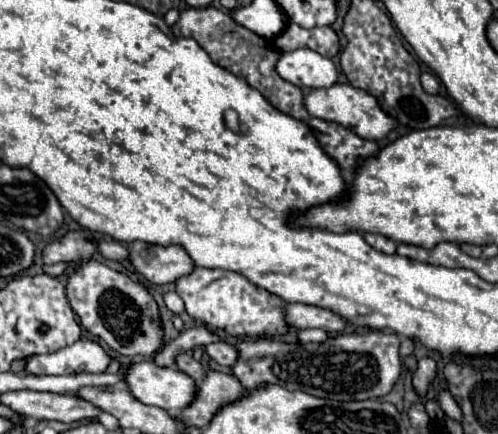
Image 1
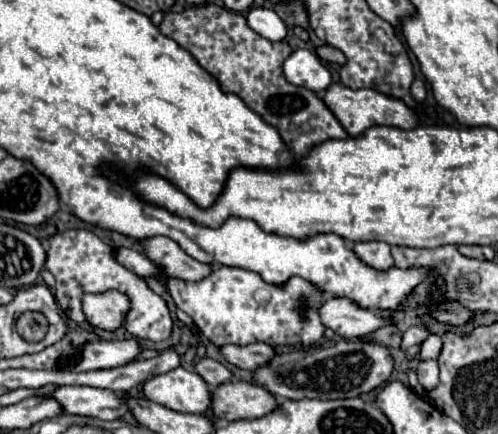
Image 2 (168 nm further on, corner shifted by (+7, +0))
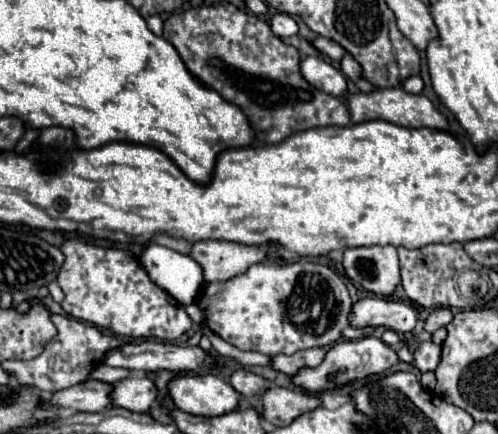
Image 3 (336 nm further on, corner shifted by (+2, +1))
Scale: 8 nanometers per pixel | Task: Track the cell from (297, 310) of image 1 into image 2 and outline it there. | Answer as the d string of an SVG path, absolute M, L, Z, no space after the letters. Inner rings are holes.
M330 297L320 309L322 323L344 339L360 339L374 333L380 327L392 325L392 317L374 315L370 309L360 309L348 297Z

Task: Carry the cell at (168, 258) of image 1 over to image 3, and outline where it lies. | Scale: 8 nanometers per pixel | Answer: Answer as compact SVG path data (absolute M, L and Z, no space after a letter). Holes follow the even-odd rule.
M221 240L195 242L191 244L189 256L203 268L205 282L229 280L229 276L245 272L245 268L249 268L251 264L267 262L265 250L259 246L245 246Z

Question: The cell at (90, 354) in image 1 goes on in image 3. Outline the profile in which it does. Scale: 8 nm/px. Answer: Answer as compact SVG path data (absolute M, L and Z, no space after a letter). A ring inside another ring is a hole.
M157 340L129 342L115 350L109 350L103 364L127 370L159 372L159 370L195 370L201 364L213 364L213 360L199 346L175 346Z

